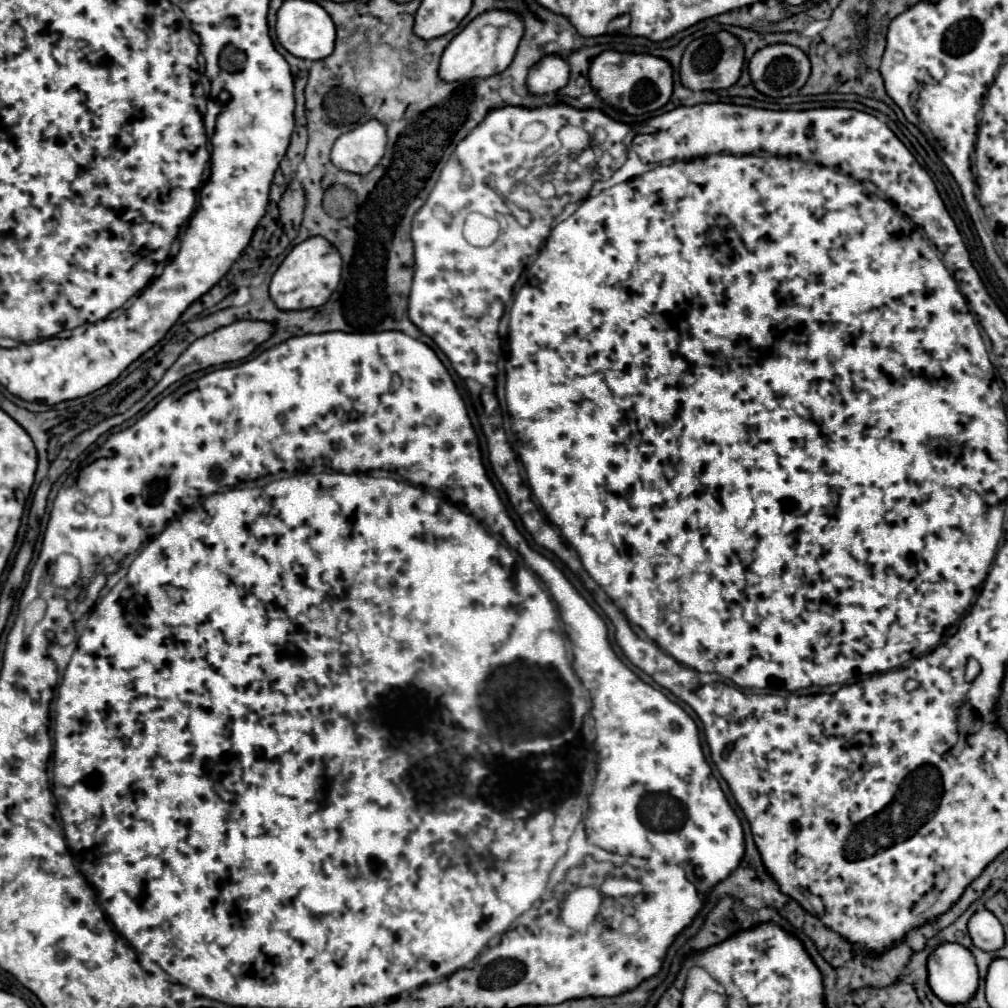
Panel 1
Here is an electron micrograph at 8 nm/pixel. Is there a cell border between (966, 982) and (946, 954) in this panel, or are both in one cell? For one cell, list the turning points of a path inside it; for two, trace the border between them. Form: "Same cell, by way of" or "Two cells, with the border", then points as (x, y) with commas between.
Same cell, by way of (955, 968)

